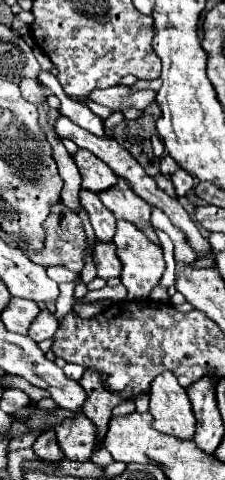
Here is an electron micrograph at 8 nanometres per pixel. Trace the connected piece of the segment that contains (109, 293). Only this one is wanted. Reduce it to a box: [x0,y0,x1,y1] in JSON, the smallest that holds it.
[82,283,127,302]

